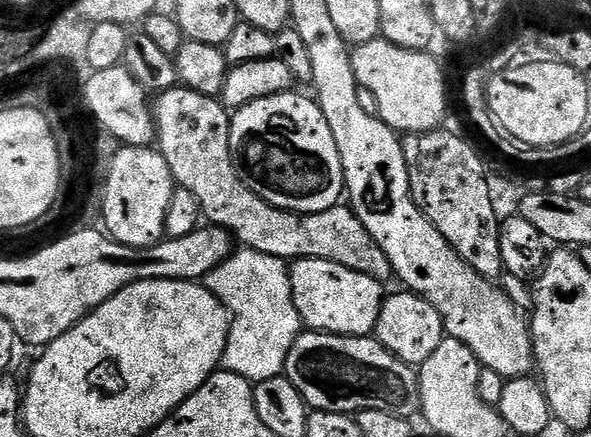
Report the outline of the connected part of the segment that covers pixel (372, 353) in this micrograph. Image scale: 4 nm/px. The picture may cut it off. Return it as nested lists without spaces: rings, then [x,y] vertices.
[[[304,332],[296,339],[296,342],[290,348],[288,359],[284,365],[284,374],[298,388],[298,392],[304,398],[304,403],[312,410],[321,410],[322,412],[334,412],[335,414],[357,415],[362,410],[377,410],[378,412],[390,412],[394,416],[402,416],[411,419],[412,413],[420,410],[420,380],[417,371],[413,367],[406,365],[402,360],[395,358],[382,343],[377,342],[375,337],[365,336],[362,338],[350,338],[346,334],[322,334],[319,332]]]

